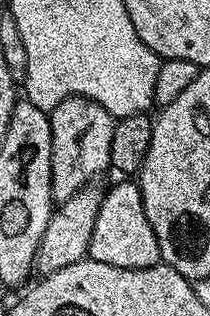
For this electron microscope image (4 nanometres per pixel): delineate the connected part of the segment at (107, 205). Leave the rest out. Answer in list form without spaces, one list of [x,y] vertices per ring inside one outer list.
[[[117,180],[110,190],[106,189],[101,196],[99,216],[95,220],[95,232],[91,232],[91,244],[88,257],[99,260],[99,264],[115,264],[115,268],[147,268],[161,262],[159,244],[155,240],[155,232],[151,228],[151,220],[147,220],[147,212],[143,210],[141,188],[133,180]]]

